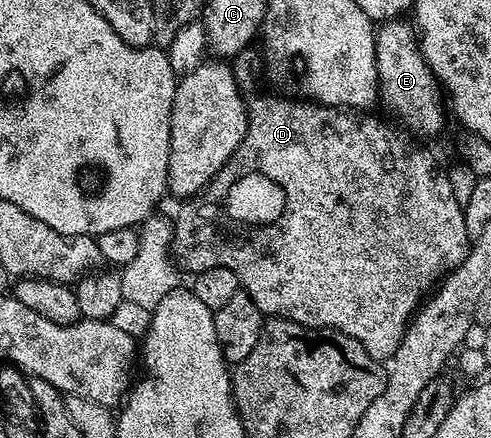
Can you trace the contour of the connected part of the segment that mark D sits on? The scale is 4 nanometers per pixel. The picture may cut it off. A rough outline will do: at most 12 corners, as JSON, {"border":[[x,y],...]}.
{"border":[[246,91],[171,253],[380,364],[473,239],[371,112]]}

